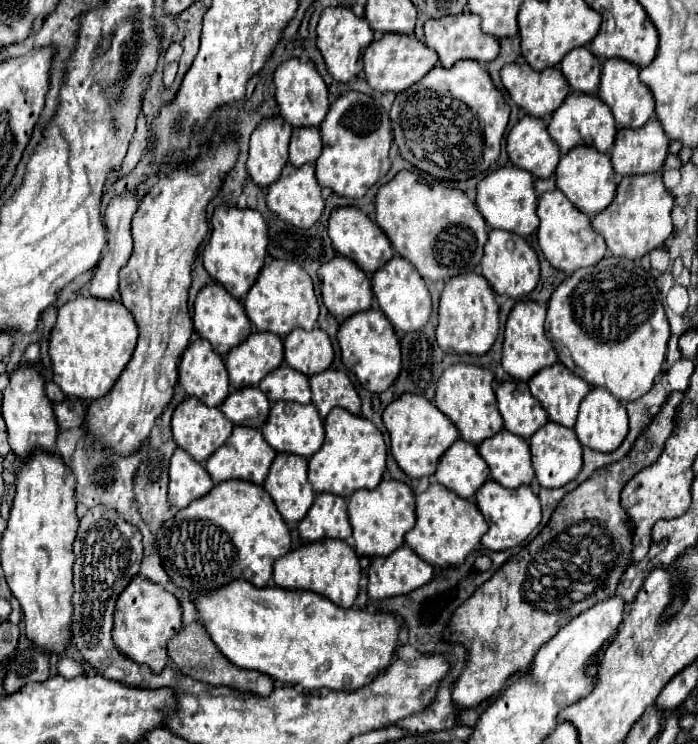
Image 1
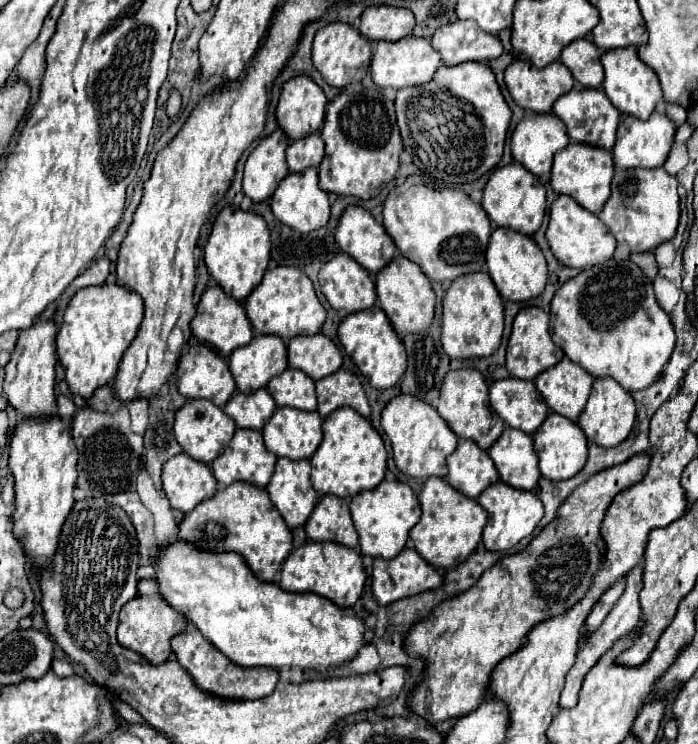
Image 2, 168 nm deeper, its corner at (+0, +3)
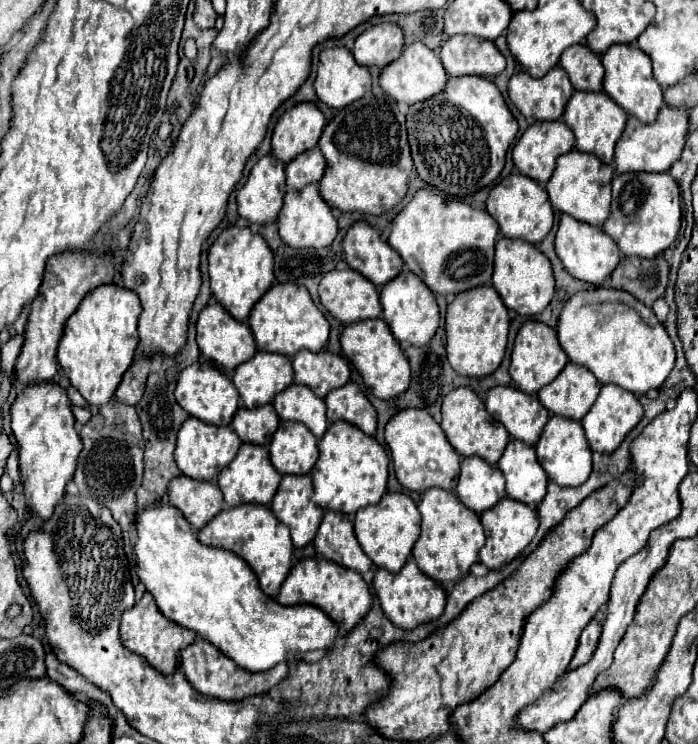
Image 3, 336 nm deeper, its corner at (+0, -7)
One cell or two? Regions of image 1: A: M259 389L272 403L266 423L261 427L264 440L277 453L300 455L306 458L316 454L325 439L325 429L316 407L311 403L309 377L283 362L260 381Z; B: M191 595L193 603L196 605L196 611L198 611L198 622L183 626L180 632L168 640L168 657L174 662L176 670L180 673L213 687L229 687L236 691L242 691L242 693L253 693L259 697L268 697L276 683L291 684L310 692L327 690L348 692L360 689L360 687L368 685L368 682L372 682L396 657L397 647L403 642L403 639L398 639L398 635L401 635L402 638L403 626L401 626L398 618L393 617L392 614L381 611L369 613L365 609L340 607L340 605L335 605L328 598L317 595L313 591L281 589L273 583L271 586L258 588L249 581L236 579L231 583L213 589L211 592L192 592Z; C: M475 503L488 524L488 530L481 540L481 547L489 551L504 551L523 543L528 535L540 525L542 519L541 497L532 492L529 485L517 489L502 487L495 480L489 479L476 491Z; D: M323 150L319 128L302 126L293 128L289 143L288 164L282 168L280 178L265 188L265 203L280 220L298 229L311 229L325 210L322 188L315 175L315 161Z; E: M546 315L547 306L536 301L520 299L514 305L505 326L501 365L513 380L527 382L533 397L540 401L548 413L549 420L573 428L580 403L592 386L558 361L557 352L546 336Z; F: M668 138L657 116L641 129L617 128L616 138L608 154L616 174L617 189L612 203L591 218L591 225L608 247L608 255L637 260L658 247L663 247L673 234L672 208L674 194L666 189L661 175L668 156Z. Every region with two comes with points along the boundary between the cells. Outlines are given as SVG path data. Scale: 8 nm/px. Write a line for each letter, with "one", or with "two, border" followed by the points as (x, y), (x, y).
A: two, border (272, 403), (276, 401), (310, 403)
B: two, border (198, 621), (217, 648), (233, 664), (244, 669), (265, 672), (276, 682)
C: one
D: two, border (288, 164), (298, 167), (310, 162), (313, 165)
E: two, border (558, 362), (541, 368), (527, 382)
F: two, border (660, 172), (629, 174), (618, 177)

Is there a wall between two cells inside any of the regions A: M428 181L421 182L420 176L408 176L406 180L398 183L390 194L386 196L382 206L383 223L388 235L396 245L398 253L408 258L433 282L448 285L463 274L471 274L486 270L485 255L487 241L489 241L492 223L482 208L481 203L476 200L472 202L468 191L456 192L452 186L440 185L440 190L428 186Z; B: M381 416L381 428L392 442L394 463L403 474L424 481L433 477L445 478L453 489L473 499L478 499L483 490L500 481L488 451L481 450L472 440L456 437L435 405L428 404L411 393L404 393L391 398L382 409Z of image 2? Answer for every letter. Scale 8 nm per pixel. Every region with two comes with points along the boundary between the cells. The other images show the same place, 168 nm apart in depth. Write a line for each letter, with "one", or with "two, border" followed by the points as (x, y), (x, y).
A: one
B: two, border (460, 440), (446, 458), (447, 472), (445, 477)

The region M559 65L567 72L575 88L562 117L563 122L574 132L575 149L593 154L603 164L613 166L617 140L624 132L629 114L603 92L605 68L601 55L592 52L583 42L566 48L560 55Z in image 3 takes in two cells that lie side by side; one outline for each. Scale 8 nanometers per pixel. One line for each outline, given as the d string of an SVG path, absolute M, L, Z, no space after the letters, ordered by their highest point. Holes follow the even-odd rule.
M584 42L566 48L559 65L567 72L575 90L603 91L605 68L601 55L592 52Z
M575 90L567 102L562 120L574 132L575 149L587 154L593 154L606 165L613 166L615 147L620 139L629 114L616 104L606 92Z

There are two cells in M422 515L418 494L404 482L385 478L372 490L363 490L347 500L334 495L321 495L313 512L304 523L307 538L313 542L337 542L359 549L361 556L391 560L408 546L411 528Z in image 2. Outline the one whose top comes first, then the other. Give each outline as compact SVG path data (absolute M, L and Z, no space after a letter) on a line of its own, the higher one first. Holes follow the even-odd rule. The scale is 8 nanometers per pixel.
M385 478L372 490L363 490L349 500L354 527L358 533L361 556L391 560L408 546L411 528L422 515L418 494L404 482Z
M321 495L313 512L304 523L307 538L313 542L337 542L357 549L358 533L349 510L349 500L334 495Z

